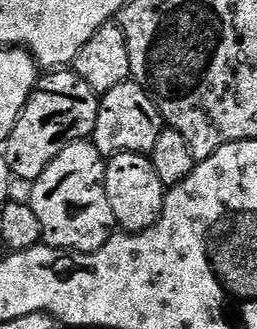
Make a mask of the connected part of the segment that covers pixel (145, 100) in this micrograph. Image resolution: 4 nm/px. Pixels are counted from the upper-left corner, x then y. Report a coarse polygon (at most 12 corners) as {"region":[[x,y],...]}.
{"region":[[129,79],[100,97],[104,158],[151,154],[164,117]]}

